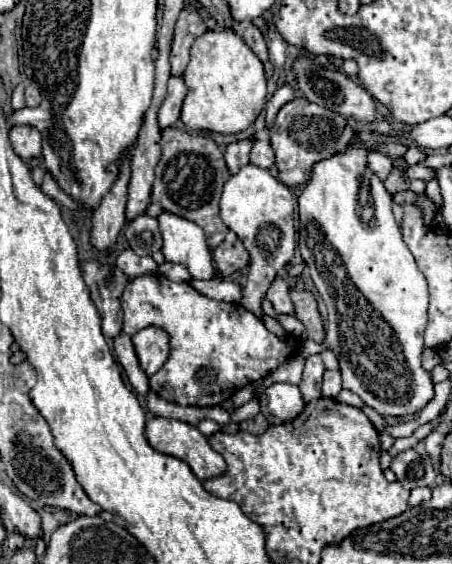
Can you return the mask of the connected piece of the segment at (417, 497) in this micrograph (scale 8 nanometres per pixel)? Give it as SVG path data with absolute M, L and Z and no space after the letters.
M415 488L415 490L411 490L411 496L409 496L409 500L407 500L407 504L409 506L419 506L421 502L427 502L431 498L431 488Z

